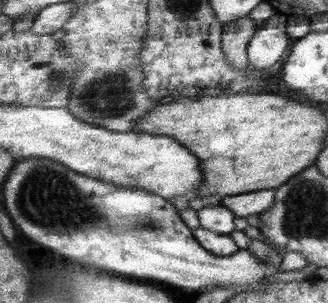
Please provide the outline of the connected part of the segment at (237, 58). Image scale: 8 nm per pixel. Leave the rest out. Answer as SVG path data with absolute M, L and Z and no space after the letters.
M253 17L227 22L224 29L224 50L232 64L240 70L251 66L249 46L257 33L258 27Z

